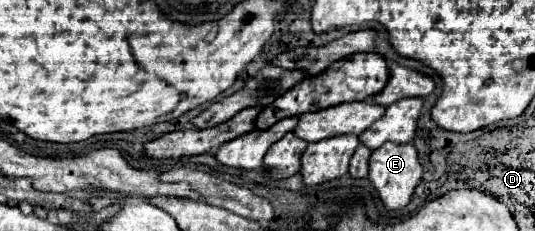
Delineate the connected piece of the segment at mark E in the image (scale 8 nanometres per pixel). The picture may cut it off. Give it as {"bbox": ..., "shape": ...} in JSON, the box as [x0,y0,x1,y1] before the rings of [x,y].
{"bbox":[368,142,422,210],"shape":[[[392,142],[382,144],[370,156],[370,174],[368,174],[368,178],[376,186],[378,196],[380,196],[380,200],[384,202],[384,206],[388,210],[404,208],[410,202],[410,196],[412,196],[418,180],[422,178],[422,166],[418,162],[416,148],[412,144],[392,144]]]}

